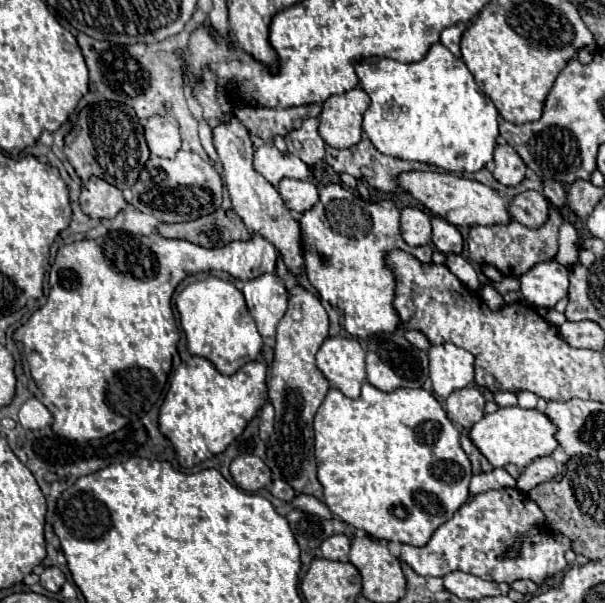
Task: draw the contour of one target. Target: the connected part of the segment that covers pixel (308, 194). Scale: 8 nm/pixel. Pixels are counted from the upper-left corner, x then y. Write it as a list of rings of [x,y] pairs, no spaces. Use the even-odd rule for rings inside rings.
[[[284,178],[278,186],[278,192],[280,192],[286,208],[296,214],[310,210],[318,202],[318,190],[316,190],[314,182],[310,182],[310,180]]]

